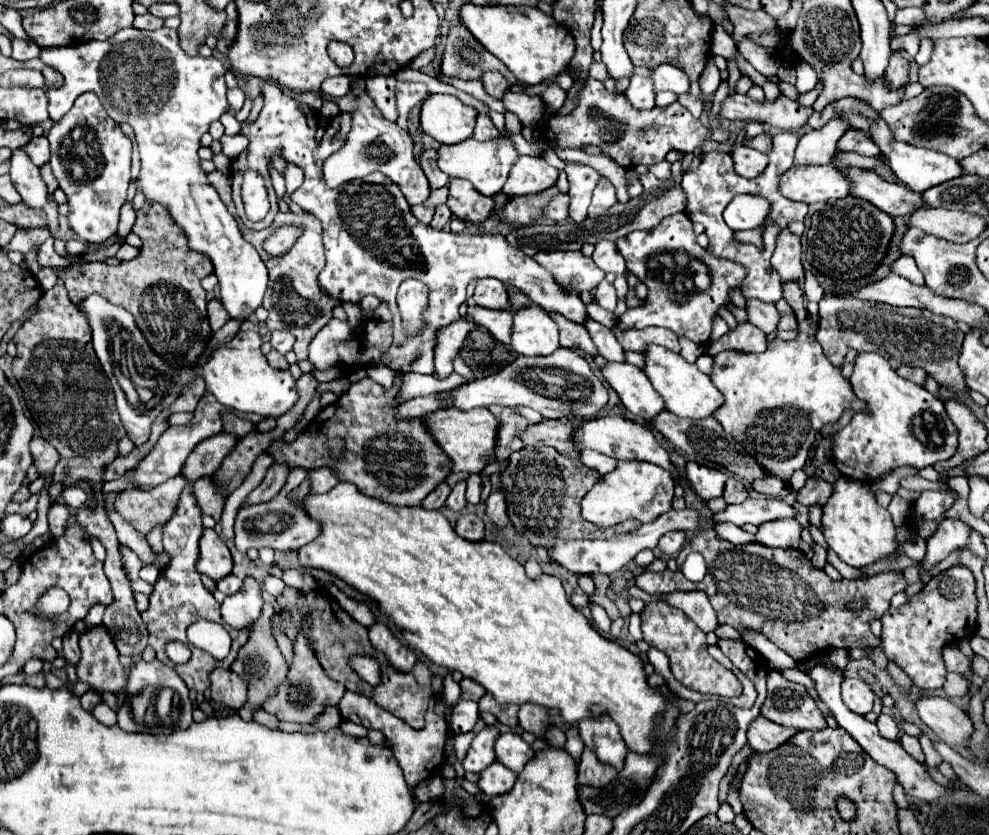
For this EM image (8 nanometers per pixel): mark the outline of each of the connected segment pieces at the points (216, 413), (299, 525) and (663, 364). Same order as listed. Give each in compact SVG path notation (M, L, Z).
M206 391L206 393L200 397L198 407L194 409L192 421L190 421L188 425L184 425L184 427L168 427L166 433L158 439L156 447L138 463L136 469L128 471L126 477L134 479L134 481L136 481L136 487L142 487L142 485L152 485L152 487L156 487L156 485L168 481L170 477L174 477L176 473L182 471L182 465L186 463L188 455L192 453L192 449L194 449L200 441L204 441L204 439L208 439L208 437L212 437L212 435L216 435L216 433L222 431L222 413L226 413L226 411L230 411L230 409L226 409L222 403L218 403L218 401L212 397L212 393Z
M278 495L268 503L260 503L260 505L252 505L252 507L244 507L238 511L236 515L236 523L234 523L234 543L238 547L238 551L246 553L250 547L270 547L276 551L296 551L300 547L304 547L306 543L314 541L320 535L322 527L316 519L312 519L302 505L292 503L290 499L286 499L286 495Z
M650 345L648 353L644 357L646 357L646 367L644 367L646 377L650 379L652 387L664 397L666 409L672 411L674 415L686 417L686 419L706 419L706 417L712 417L714 411L724 405L724 397L714 387L710 377L700 373L694 363L684 361L678 353L670 351L666 347Z

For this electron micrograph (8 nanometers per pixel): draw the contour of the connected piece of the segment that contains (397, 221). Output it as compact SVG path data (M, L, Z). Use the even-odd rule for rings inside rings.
M262 83L264 107L254 123L242 123L242 135L250 139L250 145L240 157L232 161L232 187L234 187L234 203L240 219L250 229L264 229L272 225L274 215L278 213L276 193L272 189L272 181L268 175L268 163L274 151L282 149L284 159L298 165L304 171L304 183L294 191L294 203L304 211L314 213L324 227L324 251L326 251L326 267L320 273L320 285L340 301L362 301L352 291L352 285L362 287L364 295L376 295L382 299L390 313L394 325L394 343L382 355L386 367L400 373L434 373L434 347L436 333L440 327L446 327L461 319L458 309L466 301L466 285L474 277L494 277L502 283L508 283L516 289L522 289L536 305L546 309L548 313L558 313L574 323L586 323L588 313L580 299L580 293L560 287L550 271L546 271L532 257L524 255L518 247L510 245L504 235L490 233L448 233L442 229L432 229L430 225L422 225L410 211L408 201L394 181L390 181L382 173L370 173L366 179L344 183L336 189L328 189L324 183L322 165L340 145L344 145L346 135L352 125L350 115L338 115L332 119L332 127L326 129L326 137L320 147L316 147L316 117L314 111L280 91L276 83ZM246 169L254 169L266 177L266 189L270 193L270 213L254 223L246 217L241 198L243 182L242 173ZM404 279L418 279L430 289L430 307L426 311L426 331L418 337L406 337L402 333L398 321L396 293Z

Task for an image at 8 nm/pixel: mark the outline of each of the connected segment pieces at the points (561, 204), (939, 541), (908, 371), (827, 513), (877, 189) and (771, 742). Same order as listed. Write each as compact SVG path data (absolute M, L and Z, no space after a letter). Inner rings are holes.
M556 195L548 201L548 205L542 207L542 213L546 219L552 219L552 221L566 221L568 219L568 195Z
M944 519L936 535L928 539L928 551L922 561L924 569L934 567L942 559L946 559L952 551L962 549L970 537L970 531L972 529L962 519Z
M900 367L896 369L896 373L904 379L910 379L910 381L916 381L916 385L922 385L924 379L926 379L926 371L918 369L918 367Z
M840 477L834 483L834 493L826 503L822 525L830 549L850 567L868 567L888 555L896 555L900 549L900 543L896 539L896 527L888 509L876 503L866 483L848 477Z
M842 169L848 173L850 181L854 181L852 195L862 197L874 203L880 211L890 217L908 217L926 207L922 193L914 193L900 183L888 183L876 173L868 173L864 169Z
M762 715L754 719L754 725L748 729L748 743L758 753L768 753L786 743L790 737L794 737L798 729L788 729L782 725L774 725L766 721Z

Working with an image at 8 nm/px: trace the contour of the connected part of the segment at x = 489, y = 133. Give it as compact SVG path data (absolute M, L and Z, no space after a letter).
M478 115L476 129L474 129L474 139L476 141L490 141L490 139L496 139L498 135L500 135L500 131L494 127L490 117L488 115Z

